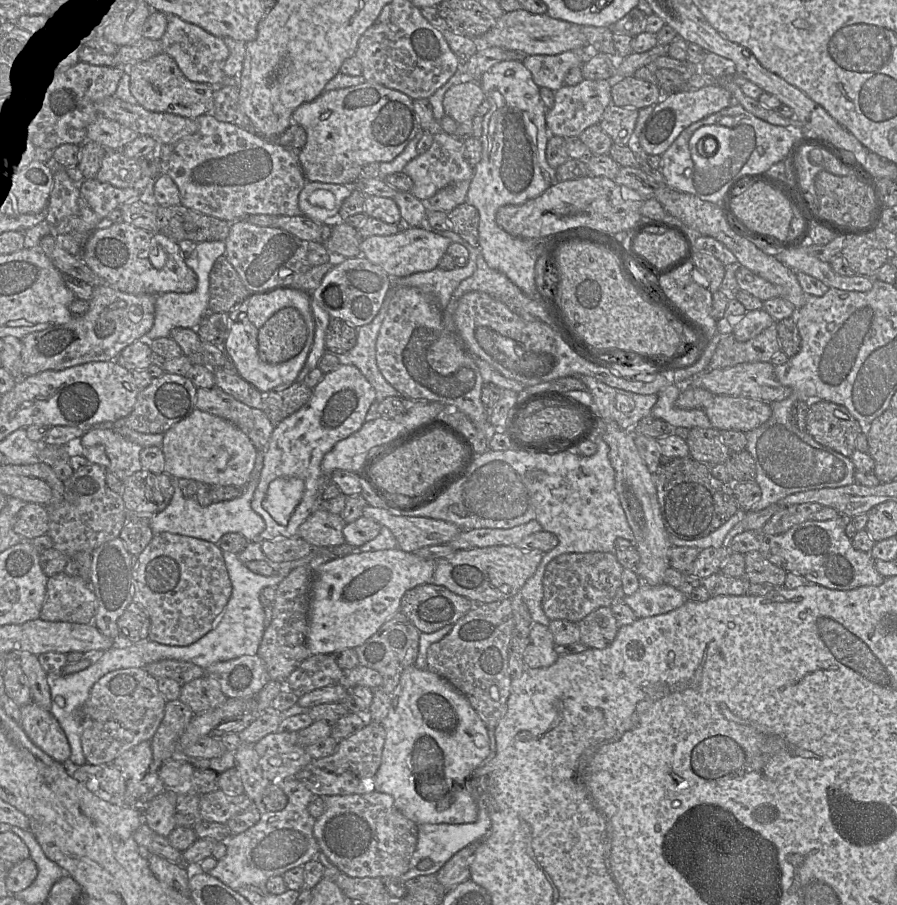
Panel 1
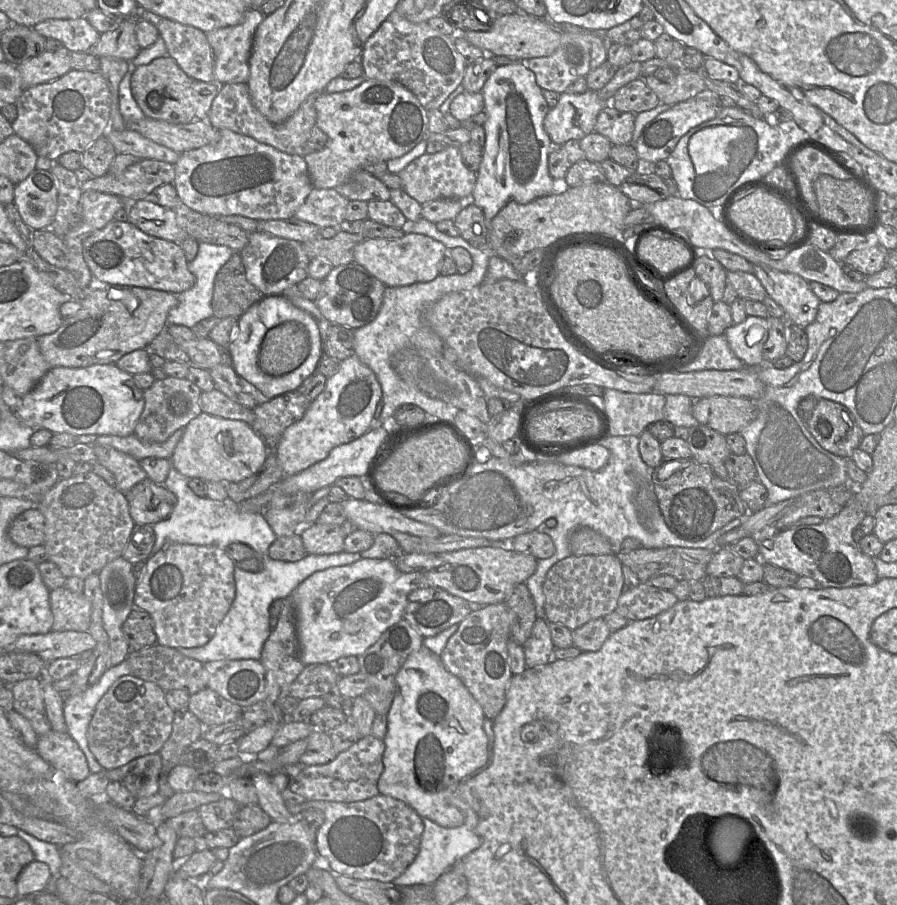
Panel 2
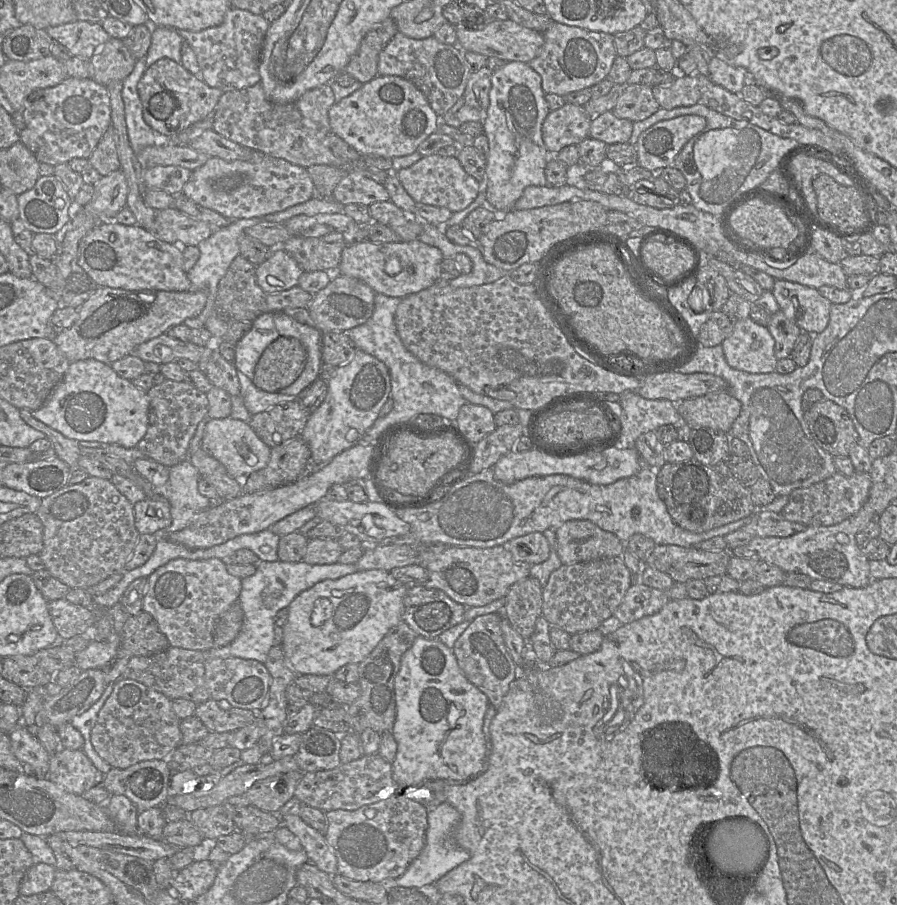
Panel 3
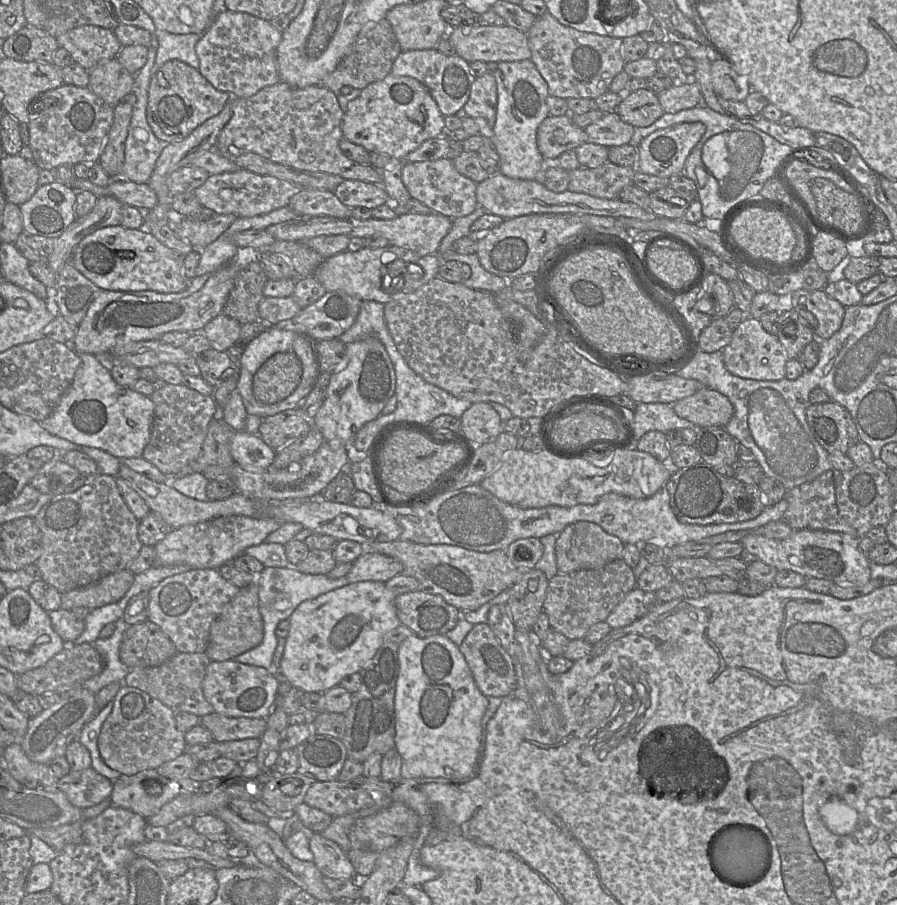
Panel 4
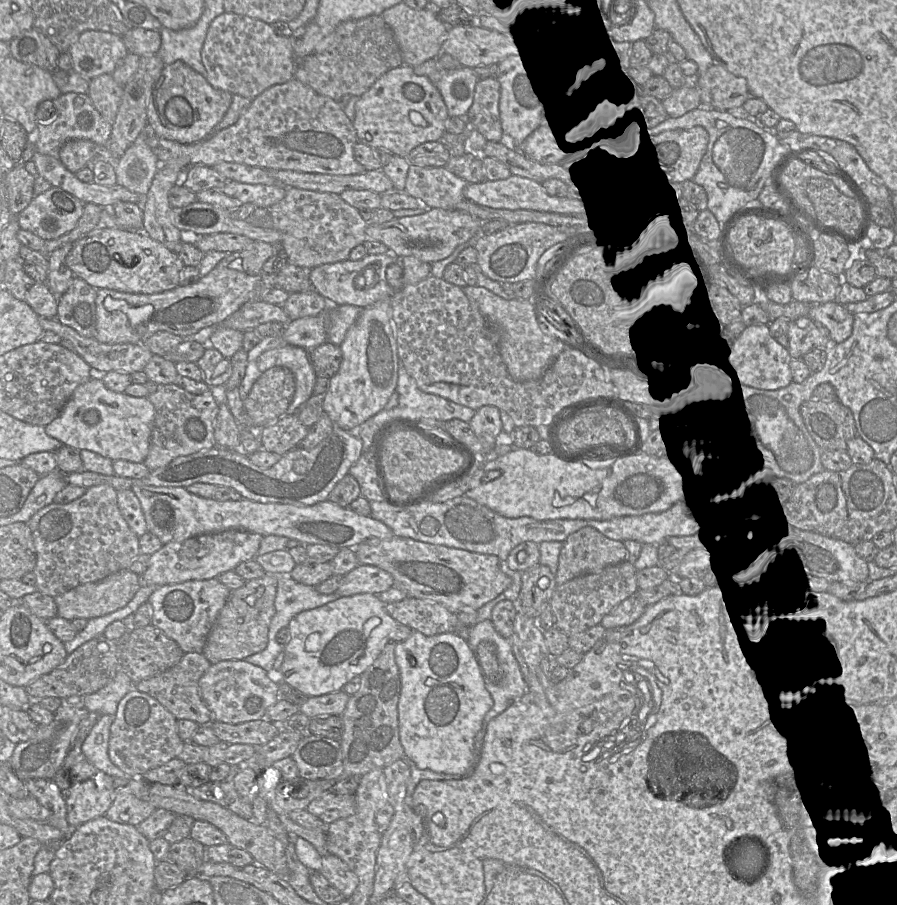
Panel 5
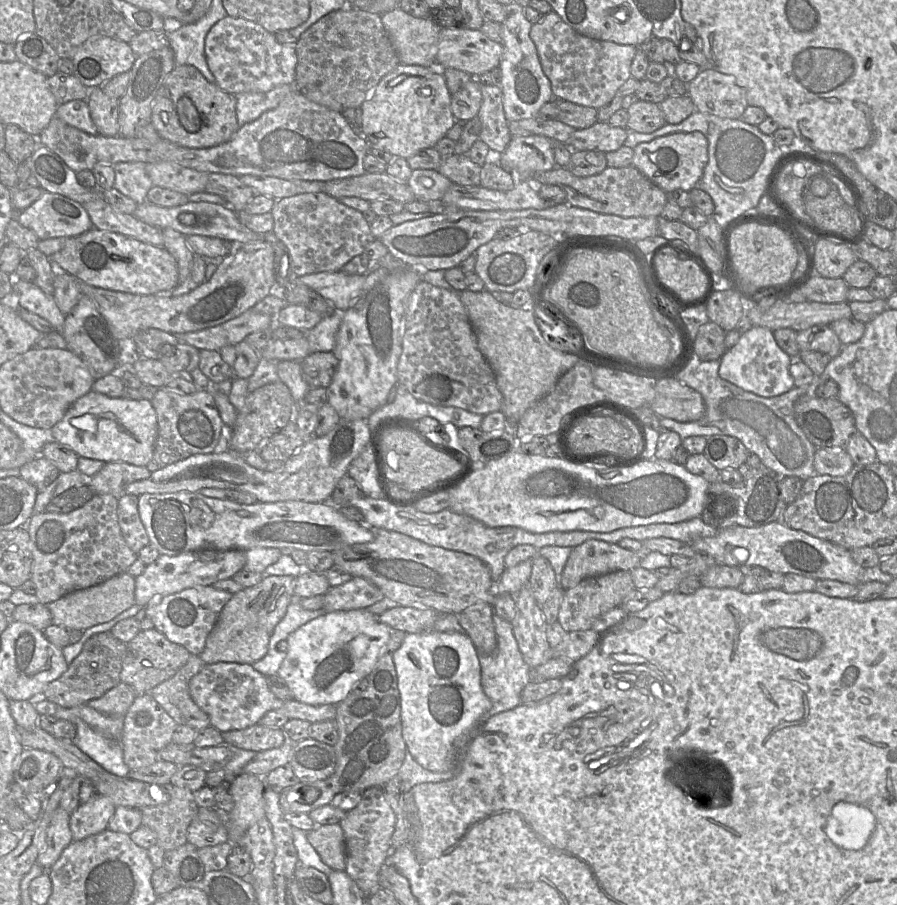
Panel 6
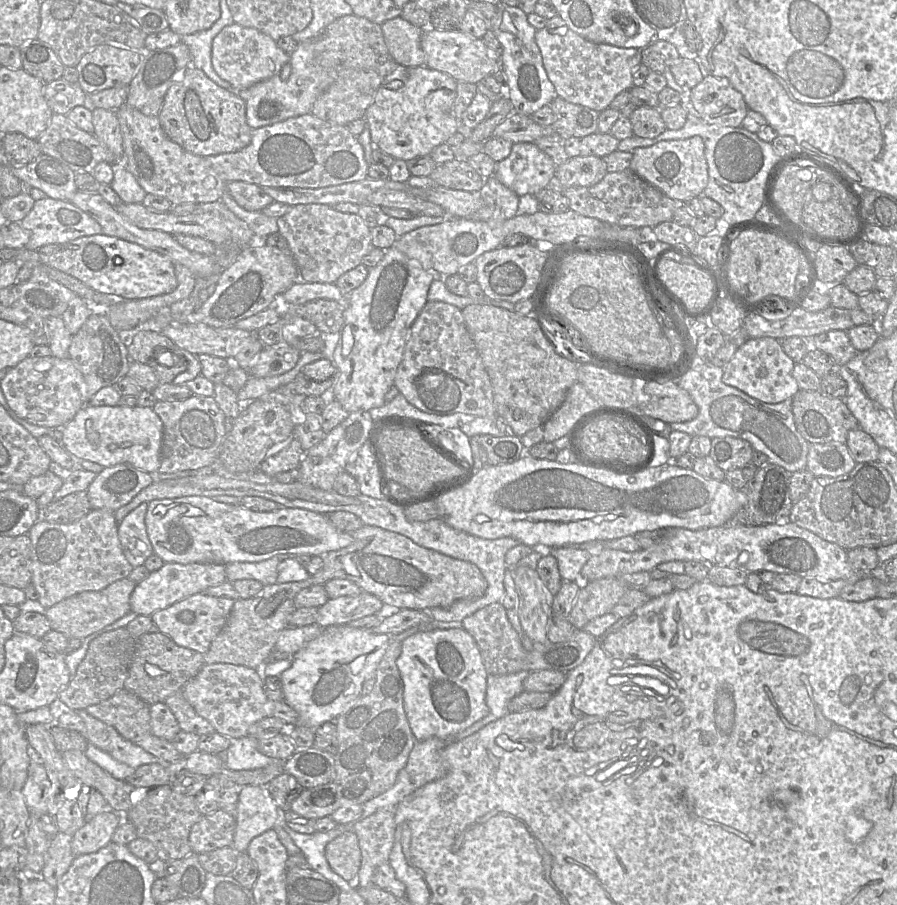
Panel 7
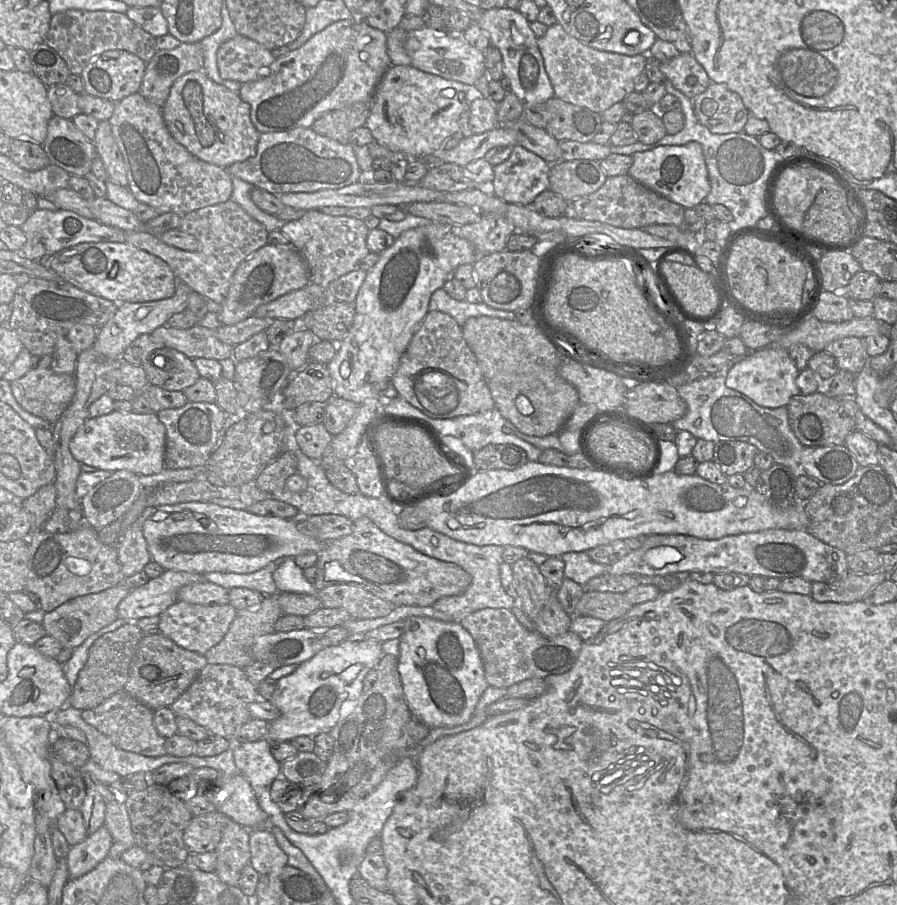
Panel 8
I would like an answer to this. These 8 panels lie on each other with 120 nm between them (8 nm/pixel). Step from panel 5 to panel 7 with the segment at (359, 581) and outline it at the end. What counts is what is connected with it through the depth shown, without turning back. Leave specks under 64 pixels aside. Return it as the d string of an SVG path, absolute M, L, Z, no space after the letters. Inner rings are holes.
M364 591L354 596L329 598L318 608L316 624L322 628L347 625L350 621L378 613L383 606L379 598Z

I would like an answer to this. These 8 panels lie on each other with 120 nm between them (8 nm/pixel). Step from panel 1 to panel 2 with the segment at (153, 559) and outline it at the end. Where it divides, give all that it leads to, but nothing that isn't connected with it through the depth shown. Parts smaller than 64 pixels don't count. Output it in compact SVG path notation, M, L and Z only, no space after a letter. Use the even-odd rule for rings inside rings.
M172 543L151 554L144 564L145 573L135 585L134 606L151 616L157 644L195 648L209 642L235 598L236 563L224 549Z

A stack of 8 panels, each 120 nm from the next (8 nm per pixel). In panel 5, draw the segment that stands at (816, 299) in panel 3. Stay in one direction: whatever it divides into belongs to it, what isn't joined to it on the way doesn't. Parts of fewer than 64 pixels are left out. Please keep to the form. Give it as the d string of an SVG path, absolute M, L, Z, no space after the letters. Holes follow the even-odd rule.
M836 301L812 304L809 318L828 330L832 344L841 343L852 334L854 315Z

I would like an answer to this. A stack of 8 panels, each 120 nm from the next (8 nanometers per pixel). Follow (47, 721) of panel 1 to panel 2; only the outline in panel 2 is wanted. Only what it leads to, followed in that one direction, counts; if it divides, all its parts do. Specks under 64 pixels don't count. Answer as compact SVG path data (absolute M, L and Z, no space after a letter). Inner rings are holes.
M51 730L39 736L35 750L43 760L75 783L91 774L84 753L68 732Z

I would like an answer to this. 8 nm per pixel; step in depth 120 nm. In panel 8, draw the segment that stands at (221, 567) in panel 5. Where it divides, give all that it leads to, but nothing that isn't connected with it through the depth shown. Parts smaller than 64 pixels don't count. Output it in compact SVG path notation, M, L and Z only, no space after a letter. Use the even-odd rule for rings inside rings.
M165 570L159 577L131 589L118 606L118 617L133 622L160 616L178 601L180 588L203 580L204 574Z

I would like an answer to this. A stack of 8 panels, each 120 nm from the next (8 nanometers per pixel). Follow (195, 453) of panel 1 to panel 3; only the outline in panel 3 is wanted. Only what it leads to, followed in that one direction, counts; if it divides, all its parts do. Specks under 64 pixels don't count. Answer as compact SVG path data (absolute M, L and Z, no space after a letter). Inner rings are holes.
M230 417L208 421L201 448L223 464L229 475L237 479L244 479L251 473L265 468L271 454L271 448L257 436L248 422Z

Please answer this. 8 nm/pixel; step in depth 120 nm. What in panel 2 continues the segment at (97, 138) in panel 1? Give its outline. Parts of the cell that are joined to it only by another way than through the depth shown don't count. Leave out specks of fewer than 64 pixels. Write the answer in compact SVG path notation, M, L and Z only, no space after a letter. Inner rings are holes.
M127 128L121 131L109 129L105 137L117 154L131 154L140 160L153 159L175 165L181 155Z

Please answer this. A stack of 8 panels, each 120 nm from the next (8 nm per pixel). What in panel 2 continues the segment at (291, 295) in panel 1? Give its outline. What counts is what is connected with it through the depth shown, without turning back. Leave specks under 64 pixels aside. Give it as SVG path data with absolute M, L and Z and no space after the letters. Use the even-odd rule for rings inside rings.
M286 297L266 298L258 304L258 314L267 329L290 320L302 323L309 332L310 344L312 344L312 334L313 343L316 343L316 347L321 347L321 335L315 320L306 311L293 305Z

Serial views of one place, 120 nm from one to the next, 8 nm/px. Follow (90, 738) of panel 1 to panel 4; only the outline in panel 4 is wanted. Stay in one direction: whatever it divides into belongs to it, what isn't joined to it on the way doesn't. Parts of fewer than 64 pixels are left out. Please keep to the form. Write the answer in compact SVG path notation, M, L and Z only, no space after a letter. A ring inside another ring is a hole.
M124 683L113 699L111 713L98 734L97 746L102 759L122 773L160 768L187 747L184 733L176 726L175 713L158 699Z

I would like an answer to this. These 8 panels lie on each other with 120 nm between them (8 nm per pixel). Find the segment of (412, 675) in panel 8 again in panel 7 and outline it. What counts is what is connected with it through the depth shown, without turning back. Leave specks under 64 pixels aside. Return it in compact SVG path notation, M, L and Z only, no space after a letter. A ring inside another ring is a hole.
M464 628L436 629L410 635L402 642L397 667L404 685L403 699L407 720L416 741L432 737L447 740L488 713L485 697L488 673L476 641Z

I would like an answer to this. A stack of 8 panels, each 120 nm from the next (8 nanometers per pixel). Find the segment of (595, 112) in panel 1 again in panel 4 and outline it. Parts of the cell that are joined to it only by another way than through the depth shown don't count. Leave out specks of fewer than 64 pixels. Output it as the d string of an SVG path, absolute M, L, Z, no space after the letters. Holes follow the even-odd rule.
M571 114L548 115L539 125L536 133L537 147L547 162L557 162L566 150L576 149L587 142L584 129L572 122Z

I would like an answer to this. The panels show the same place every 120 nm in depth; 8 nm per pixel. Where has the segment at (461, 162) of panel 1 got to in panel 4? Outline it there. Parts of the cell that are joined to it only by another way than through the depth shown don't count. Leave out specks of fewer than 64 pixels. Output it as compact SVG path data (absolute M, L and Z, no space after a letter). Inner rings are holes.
M445 157L434 161L405 162L402 168L402 182L412 198L422 202L435 213L451 219L467 216L478 206L477 183L460 174L453 161Z

